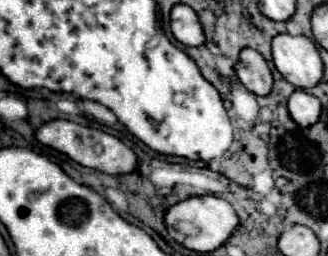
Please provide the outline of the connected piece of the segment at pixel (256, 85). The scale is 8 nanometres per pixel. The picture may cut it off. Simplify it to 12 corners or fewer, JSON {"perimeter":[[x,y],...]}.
{"perimeter":[[244,49],[236,65],[240,83],[268,95],[272,73],[264,57]]}

